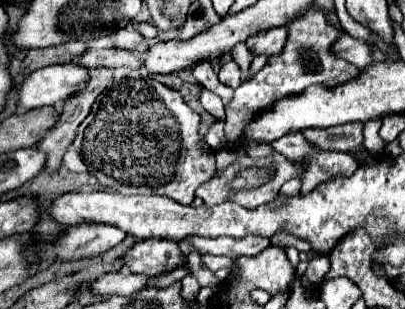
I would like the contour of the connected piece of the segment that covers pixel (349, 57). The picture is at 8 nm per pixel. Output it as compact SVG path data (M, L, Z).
M343 34L335 40L335 44L331 46L333 54L337 58L347 60L349 64L357 66L359 70L363 70L365 66L371 64L371 46L363 40L355 40L349 34Z

